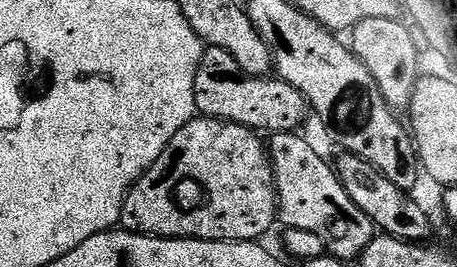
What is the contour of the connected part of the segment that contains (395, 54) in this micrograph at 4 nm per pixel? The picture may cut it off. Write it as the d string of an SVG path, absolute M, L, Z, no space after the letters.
M391 18L364 19L350 31L350 48L360 58L362 65L370 69L370 77L374 77L385 101L393 109L401 109L400 107L407 108L411 104L412 91L419 85L422 72L420 63L416 60L417 36L408 27L409 32L392 22Z

